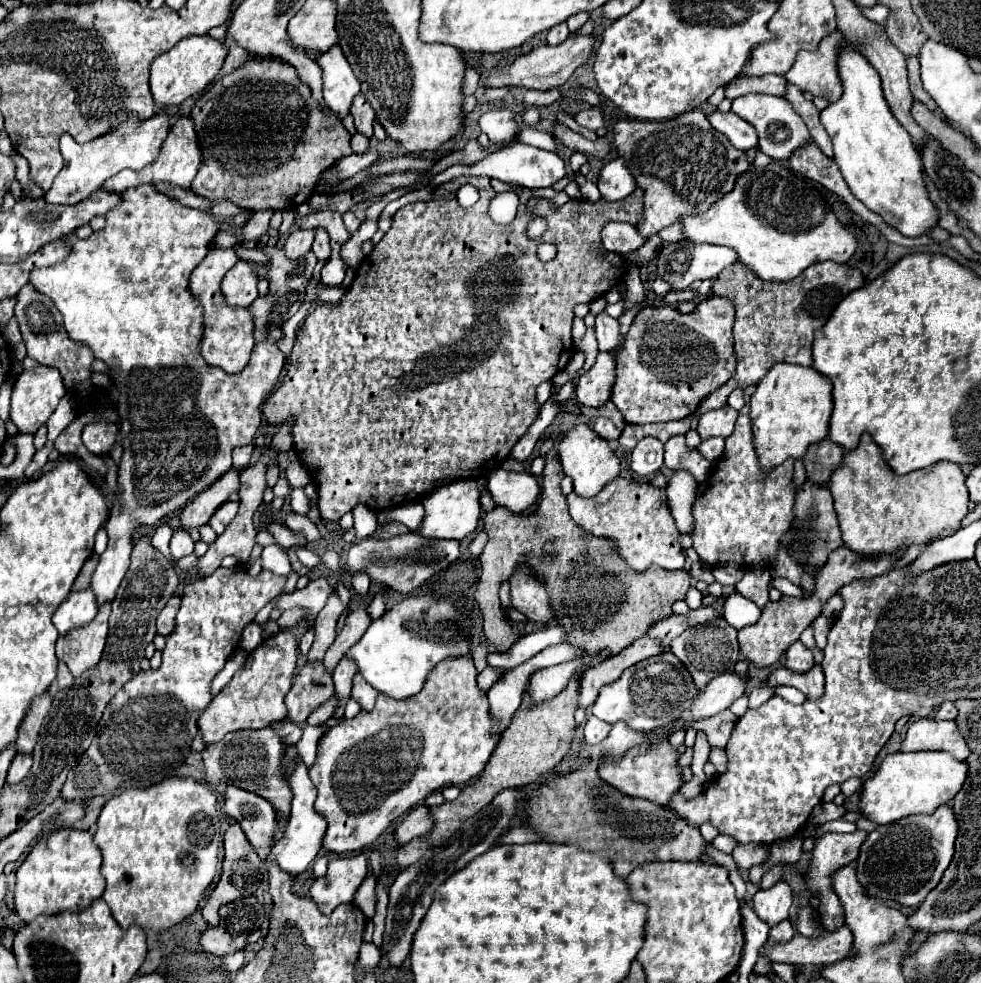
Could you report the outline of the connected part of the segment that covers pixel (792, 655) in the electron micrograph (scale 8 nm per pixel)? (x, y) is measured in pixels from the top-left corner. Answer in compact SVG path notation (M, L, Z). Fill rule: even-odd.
M796 641L794 645L788 647L788 651L786 651L786 667L788 669L802 673L802 671L808 671L812 665L814 665L814 655L804 643Z

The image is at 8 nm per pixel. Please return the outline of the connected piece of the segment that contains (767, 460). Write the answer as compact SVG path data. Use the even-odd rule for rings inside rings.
M774 363L750 397L754 445L758 447L762 469L770 471L770 467L784 463L788 457L800 459L810 443L826 439L832 407L832 381L826 375L818 373L814 367Z

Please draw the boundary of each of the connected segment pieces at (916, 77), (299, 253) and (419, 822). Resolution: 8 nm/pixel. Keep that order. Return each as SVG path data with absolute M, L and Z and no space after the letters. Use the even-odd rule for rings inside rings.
M907 58L907 69L910 91L912 91L914 99L916 99L916 101L922 101L922 103L924 103L924 105L926 105L928 109L934 109L934 111L938 111L936 103L934 103L934 101L930 99L930 95L928 95L928 93L924 91L924 87L922 87L922 82L920 80L920 67L918 63L918 58Z
M304 229L292 231L290 237L284 243L286 257L292 259L292 261L304 259L312 249L312 241L314 241L314 231L312 229L308 229L308 231L304 231Z
M418 805L416 809L410 811L410 815L394 829L394 839L398 845L408 843L412 837L426 835L430 831L430 817L428 817L428 807Z

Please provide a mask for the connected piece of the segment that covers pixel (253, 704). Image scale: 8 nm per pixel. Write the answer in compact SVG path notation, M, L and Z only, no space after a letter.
M280 631L260 643L242 665L232 681L210 701L198 719L200 733L206 743L218 743L226 733L240 729L264 729L272 721L286 719L284 695L292 687L296 669L296 639L290 631Z

